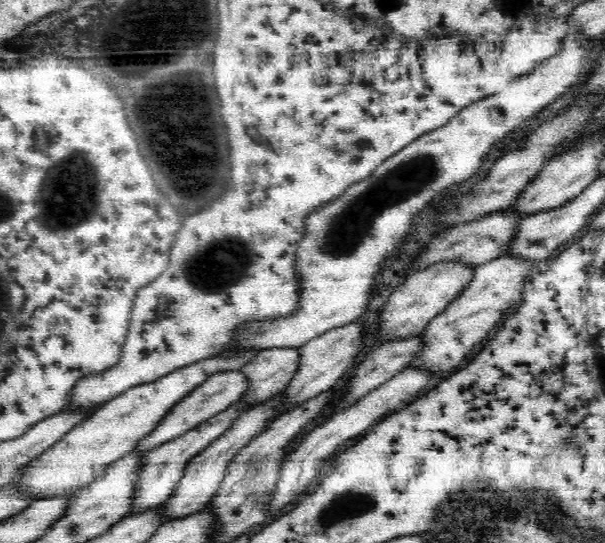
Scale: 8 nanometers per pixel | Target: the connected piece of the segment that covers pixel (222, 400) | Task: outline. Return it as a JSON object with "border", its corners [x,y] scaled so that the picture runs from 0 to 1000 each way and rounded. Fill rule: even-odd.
{"border":[[[377,681],[372,685],[360,685],[347,689],[339,703],[334,703],[322,718],[317,718],[306,733],[301,733],[289,748],[274,762],[274,768],[263,777],[241,805],[236,805],[225,818],[221,829],[225,832],[241,834],[243,831],[260,825],[279,814],[296,807],[306,796],[326,788],[334,777],[345,773],[349,766],[369,759],[382,746],[388,746],[395,740],[402,726],[407,724],[410,713],[410,700],[405,691],[395,681]]]}

